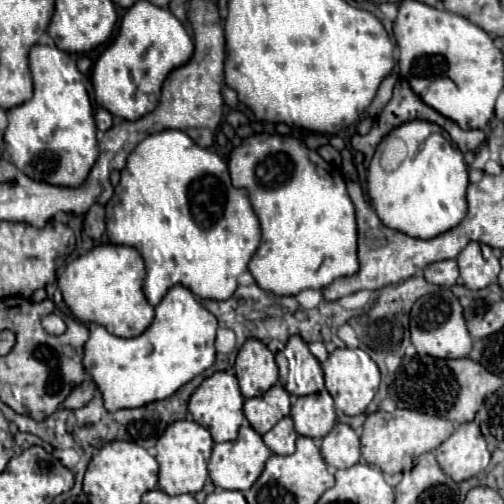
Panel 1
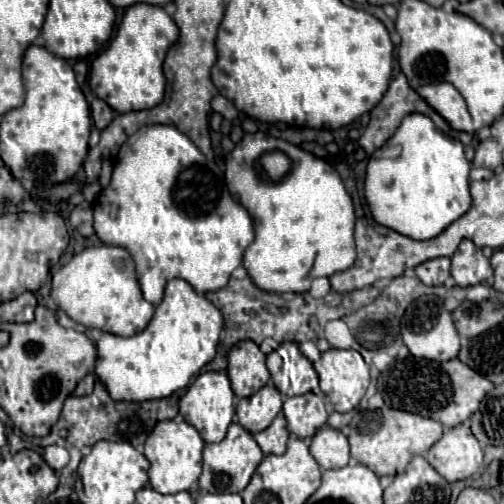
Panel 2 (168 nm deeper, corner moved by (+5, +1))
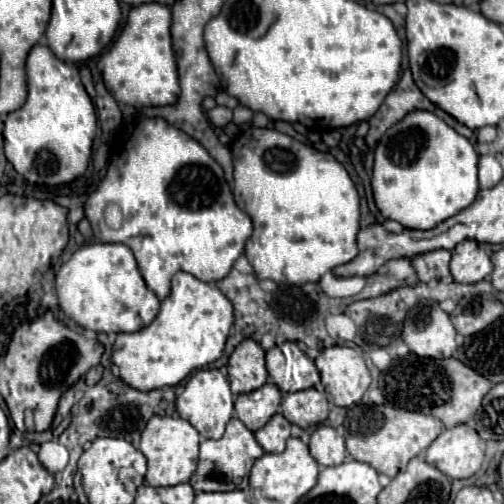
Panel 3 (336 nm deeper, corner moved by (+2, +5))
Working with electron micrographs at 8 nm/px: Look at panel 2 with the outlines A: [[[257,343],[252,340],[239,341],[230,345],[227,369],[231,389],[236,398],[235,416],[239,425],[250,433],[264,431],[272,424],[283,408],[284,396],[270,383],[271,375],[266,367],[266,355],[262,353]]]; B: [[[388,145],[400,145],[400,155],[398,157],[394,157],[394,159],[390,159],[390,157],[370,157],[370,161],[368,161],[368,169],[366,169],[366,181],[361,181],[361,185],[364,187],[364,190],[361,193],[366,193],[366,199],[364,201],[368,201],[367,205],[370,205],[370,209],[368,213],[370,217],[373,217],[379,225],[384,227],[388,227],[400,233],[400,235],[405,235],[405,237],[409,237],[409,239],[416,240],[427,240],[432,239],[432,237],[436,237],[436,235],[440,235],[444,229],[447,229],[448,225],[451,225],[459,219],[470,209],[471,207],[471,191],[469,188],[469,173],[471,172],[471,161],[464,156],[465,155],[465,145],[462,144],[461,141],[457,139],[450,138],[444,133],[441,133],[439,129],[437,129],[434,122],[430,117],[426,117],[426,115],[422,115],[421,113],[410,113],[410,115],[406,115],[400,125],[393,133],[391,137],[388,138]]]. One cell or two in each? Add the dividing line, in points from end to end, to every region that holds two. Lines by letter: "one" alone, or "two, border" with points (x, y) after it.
A: two, border (269, 383), (252, 394), (236, 400)
B: one

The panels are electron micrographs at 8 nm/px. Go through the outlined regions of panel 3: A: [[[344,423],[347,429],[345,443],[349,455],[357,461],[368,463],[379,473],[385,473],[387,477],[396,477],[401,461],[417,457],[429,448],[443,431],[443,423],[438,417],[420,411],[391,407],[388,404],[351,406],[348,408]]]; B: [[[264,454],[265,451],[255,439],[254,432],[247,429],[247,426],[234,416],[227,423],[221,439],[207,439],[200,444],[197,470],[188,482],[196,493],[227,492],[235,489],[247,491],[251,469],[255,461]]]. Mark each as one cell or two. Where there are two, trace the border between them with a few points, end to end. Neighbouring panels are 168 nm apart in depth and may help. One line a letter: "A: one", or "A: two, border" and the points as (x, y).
A: one
B: one

